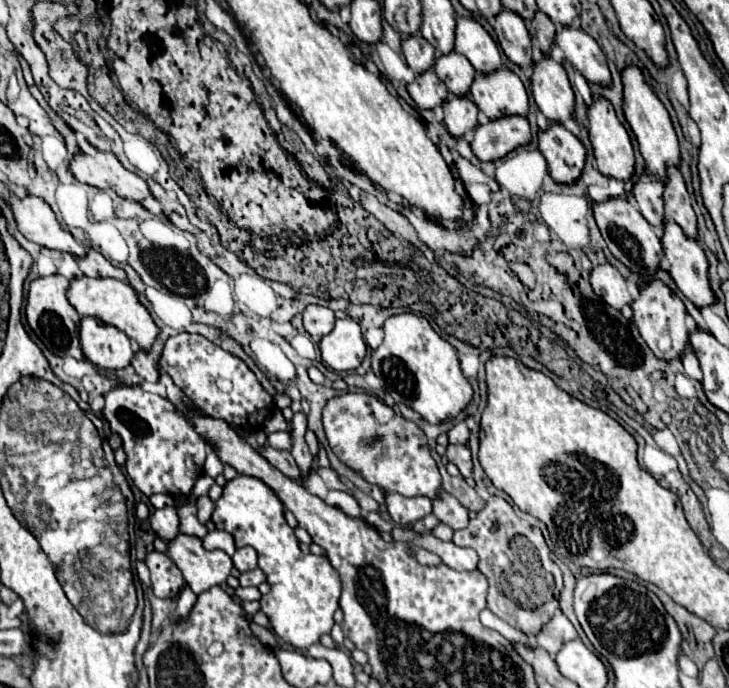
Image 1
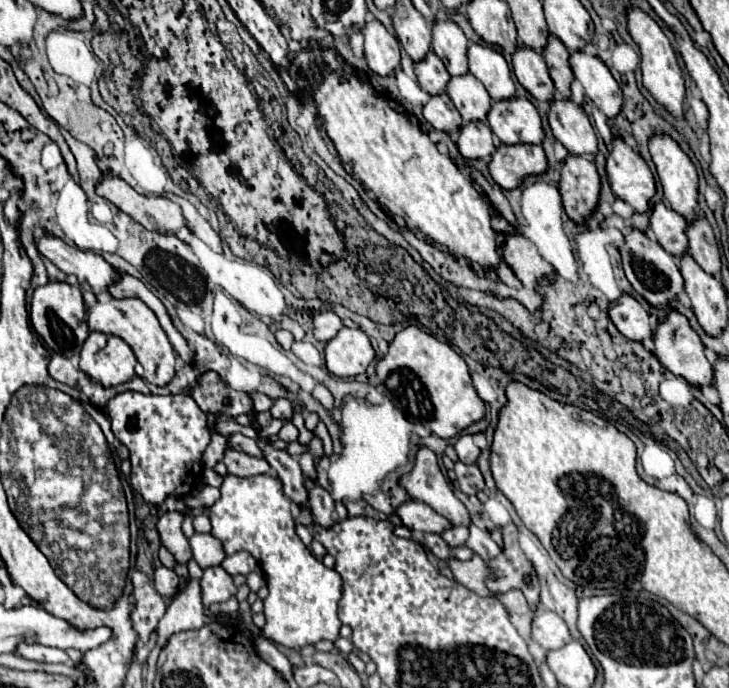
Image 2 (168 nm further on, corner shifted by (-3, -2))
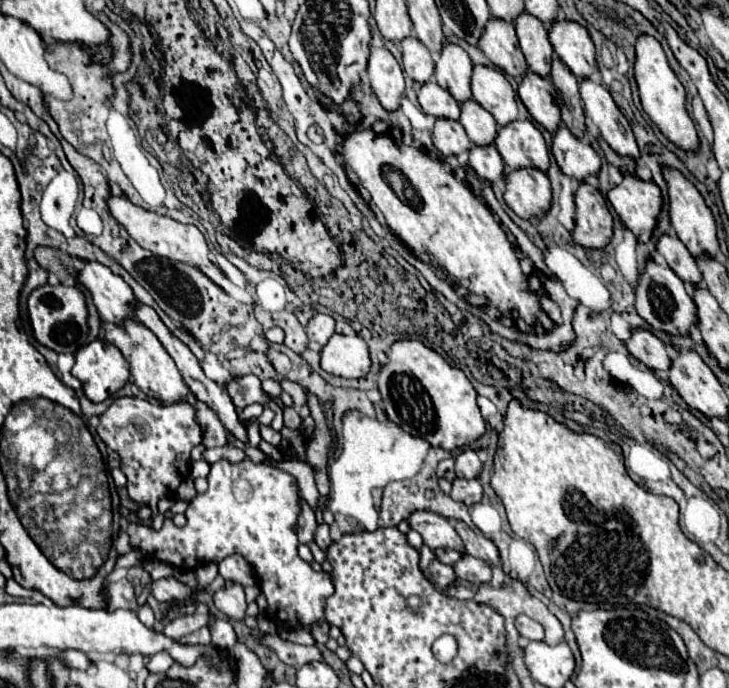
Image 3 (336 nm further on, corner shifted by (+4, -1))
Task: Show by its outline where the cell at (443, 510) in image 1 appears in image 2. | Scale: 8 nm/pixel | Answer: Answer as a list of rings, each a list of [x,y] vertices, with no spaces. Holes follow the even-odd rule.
[[[451,526],[443,532],[443,540],[449,544],[449,546],[463,546],[465,540],[469,536],[469,528],[467,526]]]

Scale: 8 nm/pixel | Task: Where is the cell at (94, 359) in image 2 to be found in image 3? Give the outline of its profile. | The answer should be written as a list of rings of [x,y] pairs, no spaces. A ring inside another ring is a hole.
[[[96,339],[76,353],[72,375],[82,383],[86,397],[100,403],[128,383],[130,369],[116,345]]]

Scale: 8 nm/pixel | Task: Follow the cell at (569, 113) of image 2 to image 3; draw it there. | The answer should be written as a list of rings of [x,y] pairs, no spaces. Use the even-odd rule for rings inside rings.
[[[560,127],[554,133],[552,155],[562,173],[570,179],[576,179],[578,183],[586,181],[590,175],[598,175],[602,167],[596,151],[590,145],[584,145],[580,139],[576,139],[566,127]]]

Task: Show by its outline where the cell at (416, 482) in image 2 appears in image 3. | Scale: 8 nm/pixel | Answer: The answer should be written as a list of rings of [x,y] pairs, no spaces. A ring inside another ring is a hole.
[[[462,521],[456,523],[456,533],[462,537],[468,555],[486,561],[490,567],[500,567],[500,565],[502,565],[502,563],[500,563],[498,547],[496,547],[490,539],[486,539],[486,537],[480,535],[480,533],[474,533],[474,531],[472,531],[468,525],[464,525]]]

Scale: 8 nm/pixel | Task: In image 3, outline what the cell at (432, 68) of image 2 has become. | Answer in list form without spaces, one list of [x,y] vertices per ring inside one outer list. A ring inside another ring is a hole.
[[[428,81],[428,85],[422,85],[418,91],[418,103],[424,109],[424,113],[438,117],[438,119],[460,119],[460,107],[456,105],[456,99],[436,85],[436,81]]]

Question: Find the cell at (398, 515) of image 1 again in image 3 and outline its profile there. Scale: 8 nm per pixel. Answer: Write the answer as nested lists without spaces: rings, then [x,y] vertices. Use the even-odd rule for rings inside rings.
[[[416,511],[410,519],[408,519],[410,527],[414,531],[418,531],[424,539],[424,545],[432,551],[436,549],[456,549],[462,555],[464,551],[464,543],[460,539],[460,535],[456,533],[456,529],[452,527],[452,523],[436,513],[428,513],[428,511]]]

